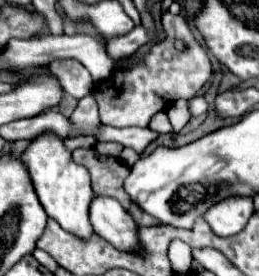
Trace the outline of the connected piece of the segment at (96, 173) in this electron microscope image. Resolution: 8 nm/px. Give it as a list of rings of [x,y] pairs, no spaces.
[[[89,147],[89,149],[75,149],[73,161],[89,169],[91,187],[93,187],[95,195],[115,197],[125,207],[125,211],[129,211],[129,215],[133,215],[133,221],[137,225],[161,225],[161,221],[157,221],[149,213],[141,211],[141,207],[137,207],[137,203],[133,203],[129,199],[129,195],[125,193],[125,189],[123,189],[125,165],[119,159],[103,157],[93,147]]]

